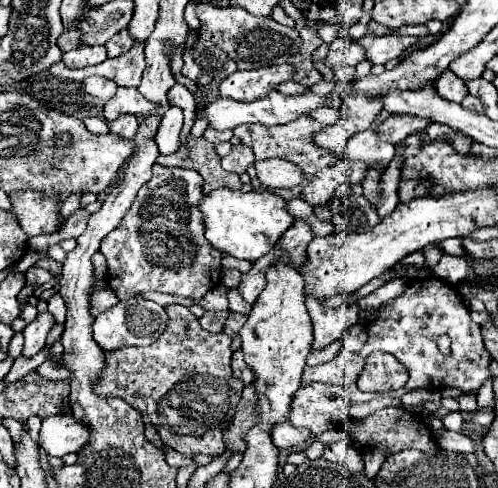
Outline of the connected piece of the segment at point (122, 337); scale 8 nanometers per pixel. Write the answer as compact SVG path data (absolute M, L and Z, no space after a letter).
M133 297L129 301L119 301L115 307L99 313L93 323L93 335L103 351L115 351L129 345L151 345L163 333L165 321L167 313L161 305L145 297Z

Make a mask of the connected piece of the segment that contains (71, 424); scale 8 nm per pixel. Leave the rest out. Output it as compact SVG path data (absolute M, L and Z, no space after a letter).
M55 415L43 419L39 445L53 457L77 453L91 433L89 425L75 421L73 415Z

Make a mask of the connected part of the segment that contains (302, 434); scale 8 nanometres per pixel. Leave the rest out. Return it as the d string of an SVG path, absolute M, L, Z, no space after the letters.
M289 421L275 423L271 429L271 439L277 449L293 449L293 447L301 445L303 441L307 441L309 437L311 437L311 431L291 427Z

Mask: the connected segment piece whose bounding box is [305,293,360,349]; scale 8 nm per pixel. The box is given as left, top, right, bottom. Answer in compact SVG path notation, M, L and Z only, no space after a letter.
M305 293L305 299L307 299L307 309L315 331L313 349L327 347L329 343L339 339L346 330L359 322L360 309L357 304L340 305L329 309L323 305L323 301L317 301L317 297L309 297L309 293Z

